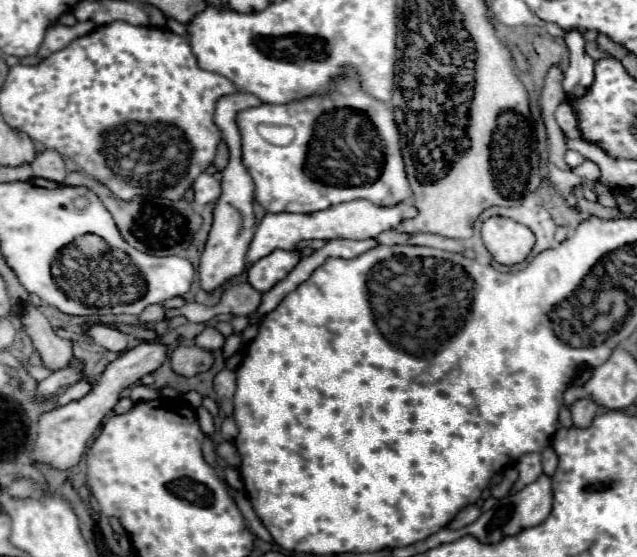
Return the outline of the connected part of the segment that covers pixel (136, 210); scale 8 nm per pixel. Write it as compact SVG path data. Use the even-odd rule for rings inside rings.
M69 173L63 181L69 187L81 187L85 185L97 197L103 201L103 205L109 209L109 213L115 219L115 225L121 233L121 237L135 249L187 249L195 237L195 233L201 227L201 217L193 211L193 207L181 199L181 201L167 201L167 199L149 199L149 197L135 197L129 203L123 203L121 199L113 197L103 185L99 185L95 179L85 177L83 173Z

